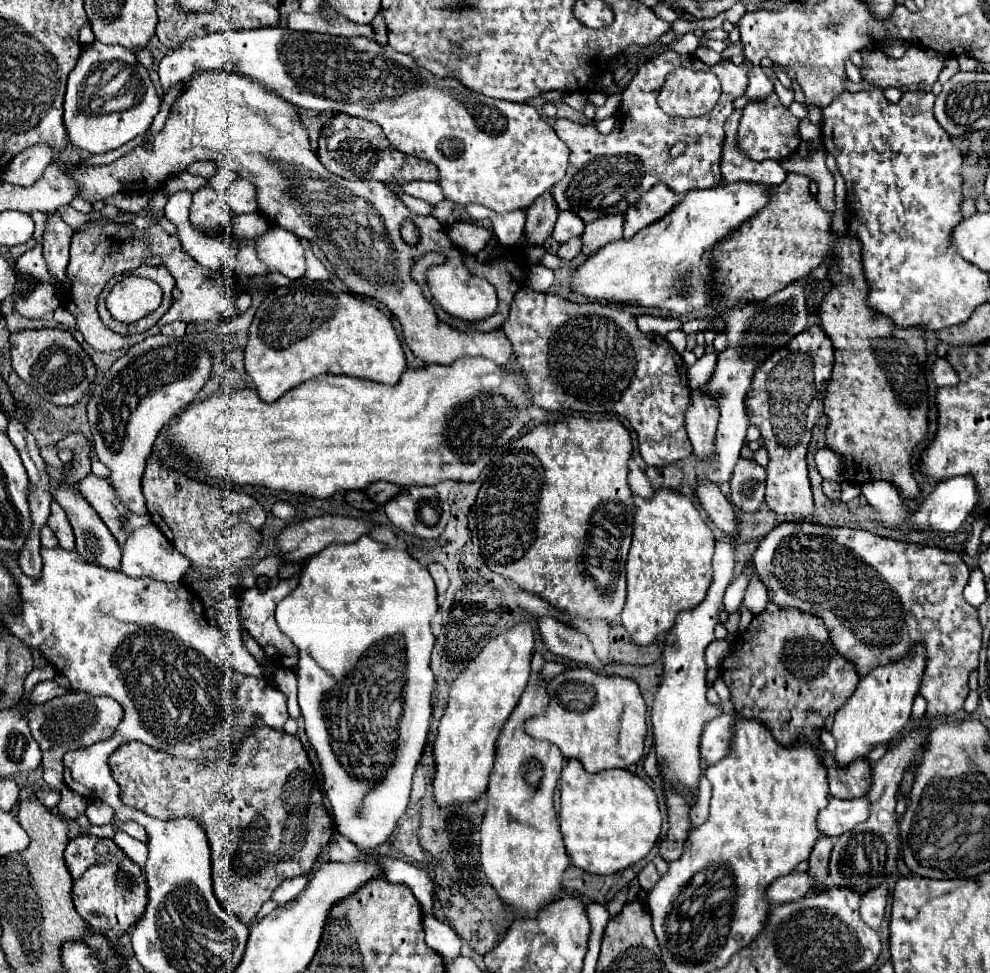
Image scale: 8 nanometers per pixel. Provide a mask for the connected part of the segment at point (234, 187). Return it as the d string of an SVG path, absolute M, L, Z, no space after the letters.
M239 178L235 180L227 190L225 190L225 198L227 198L227 206L231 208L233 214L251 214L257 212L257 200L255 200L255 186L251 186L251 182Z

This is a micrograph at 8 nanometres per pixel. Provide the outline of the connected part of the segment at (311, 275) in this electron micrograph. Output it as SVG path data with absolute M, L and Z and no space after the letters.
M301 238L301 246L305 250L305 260L307 260L307 272L305 272L305 276L309 280L331 280L331 274L325 270L325 266L321 264L321 260L315 258L315 254L311 250L311 242L305 240L305 238Z

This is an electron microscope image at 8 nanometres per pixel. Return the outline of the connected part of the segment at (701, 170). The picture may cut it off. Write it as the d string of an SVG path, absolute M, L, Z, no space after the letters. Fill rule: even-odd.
M663 52L641 64L637 74L625 88L623 98L627 100L621 102L621 108L617 110L617 122L611 134L601 136L597 130L591 130L591 124L581 126L571 120L555 120L553 128L557 136L571 148L567 174L551 190L559 210L573 210L583 222L593 222L607 214L623 214L643 192L659 182L667 184L675 194L685 194L693 188L717 186L721 182L719 160L721 144L725 138L723 124L733 112L733 100L745 94L749 70L751 62L733 64L731 60L723 60L711 68L693 54ZM685 66L693 70L713 70L715 76L721 80L721 98L707 116L671 118L657 104L657 94L667 74L671 74L675 68ZM677 142L683 142L685 150L673 156L671 150Z

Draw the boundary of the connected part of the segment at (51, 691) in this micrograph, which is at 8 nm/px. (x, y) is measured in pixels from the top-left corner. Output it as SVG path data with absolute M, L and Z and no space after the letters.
M45 680L45 682L39 682L33 692L31 692L31 702L33 704L45 704L57 696L63 696L63 694L69 694L69 692L75 692L71 688L61 688L55 680Z

